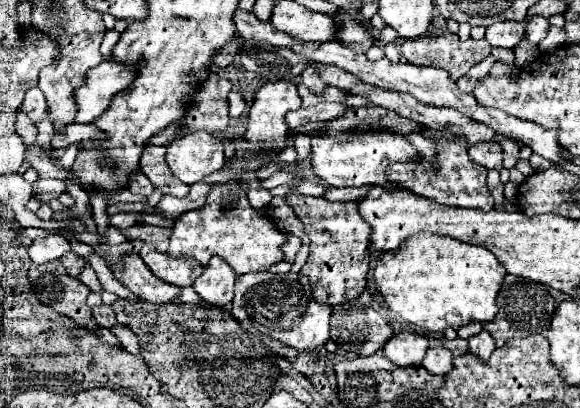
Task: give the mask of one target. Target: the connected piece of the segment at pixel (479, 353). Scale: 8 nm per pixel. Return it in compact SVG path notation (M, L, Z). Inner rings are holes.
M483 330L481 334L469 338L469 352L473 352L473 356L481 358L481 362L485 362L493 350L495 350L495 340L491 338L489 332Z

